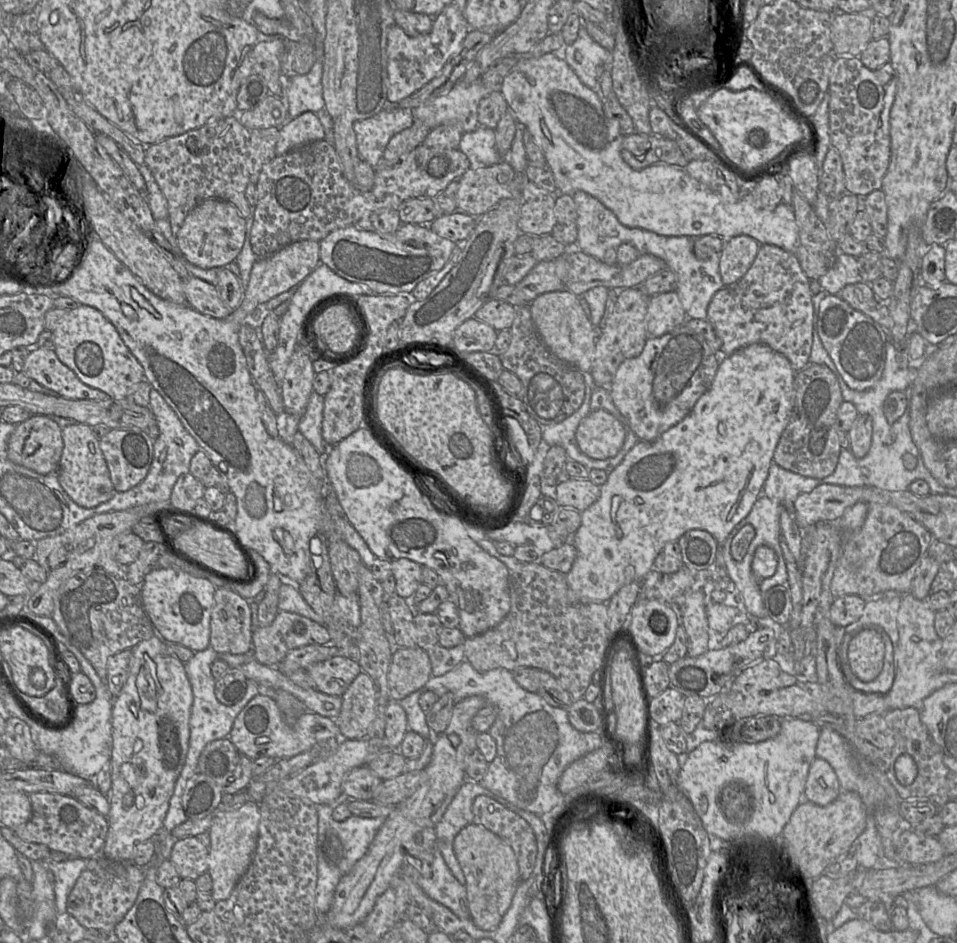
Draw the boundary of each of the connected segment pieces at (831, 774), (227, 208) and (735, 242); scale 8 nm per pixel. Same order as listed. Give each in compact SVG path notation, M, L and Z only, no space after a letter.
M816 757L812 762L805 786L808 801L825 806L840 794L841 786L833 767L824 759Z
M207 199L195 205L186 216L178 234L178 247L191 264L211 269L225 267L235 261L245 241L246 219L230 202L221 199Z
M747 235L724 240L719 271L724 286L727 286L737 282L746 274L756 258L760 244Z

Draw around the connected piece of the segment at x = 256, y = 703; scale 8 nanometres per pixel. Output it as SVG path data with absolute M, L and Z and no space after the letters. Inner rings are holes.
M258 694L238 714L228 738L250 760L260 757L280 760L310 751L322 743L333 743L340 738L340 730L335 719L310 711L303 713L293 726L289 726L283 720L275 700L268 695Z

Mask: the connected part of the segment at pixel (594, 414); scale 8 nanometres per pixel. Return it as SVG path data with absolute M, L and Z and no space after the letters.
M591 411L583 418L576 430L579 449L596 460L615 457L622 449L626 431L621 422L609 411Z

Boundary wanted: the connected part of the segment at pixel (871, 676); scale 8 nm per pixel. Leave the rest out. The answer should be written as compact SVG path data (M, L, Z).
M867 628L857 633L849 643L849 664L864 682L873 681L884 665L885 645L882 635Z

